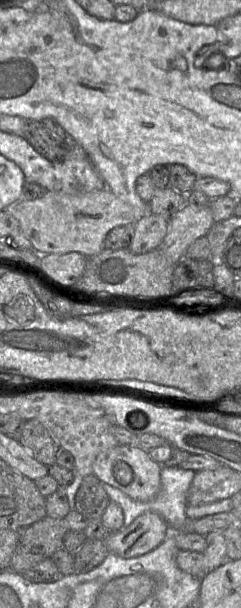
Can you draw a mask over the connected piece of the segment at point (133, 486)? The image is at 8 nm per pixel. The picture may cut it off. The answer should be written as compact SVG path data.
M120 445L101 453L93 464L93 474L103 483L107 483L140 502L152 500L160 491L160 472L162 465L154 461L147 451L140 447Z

